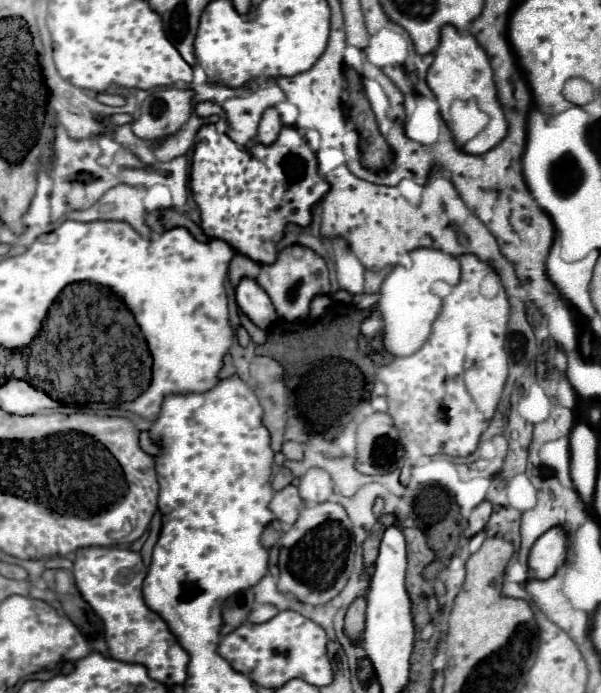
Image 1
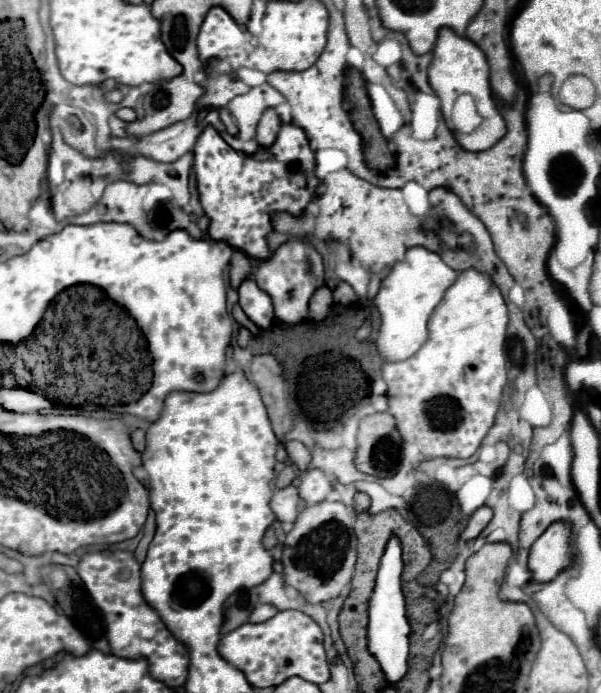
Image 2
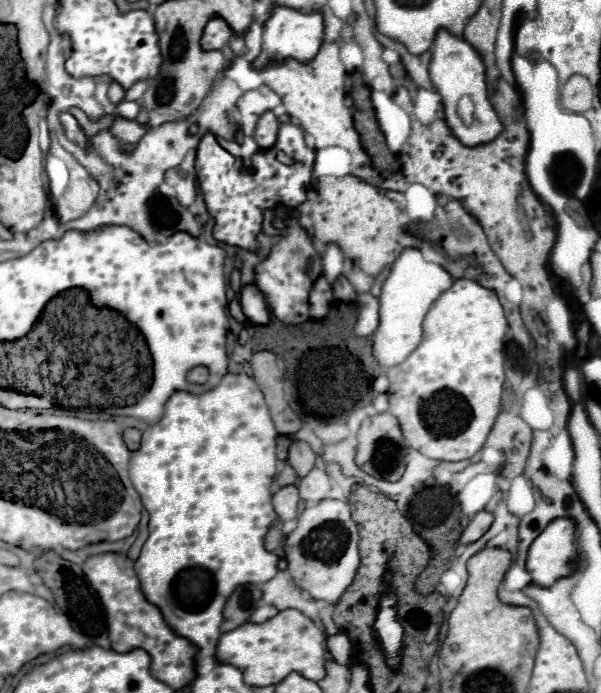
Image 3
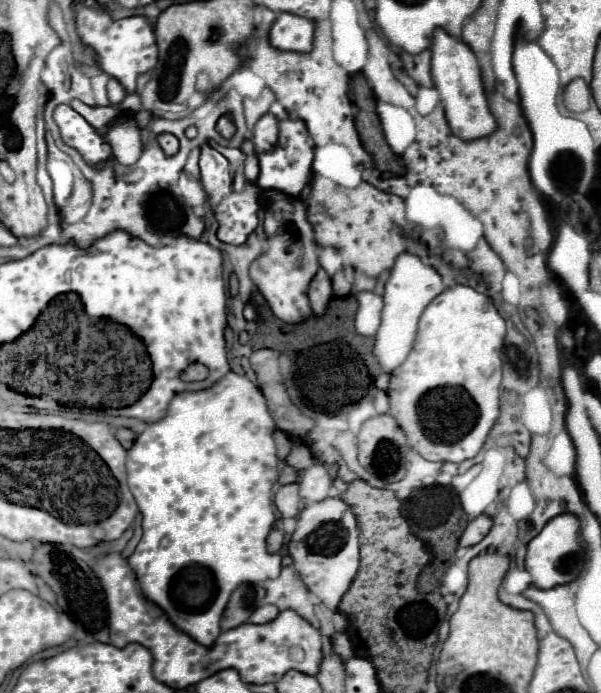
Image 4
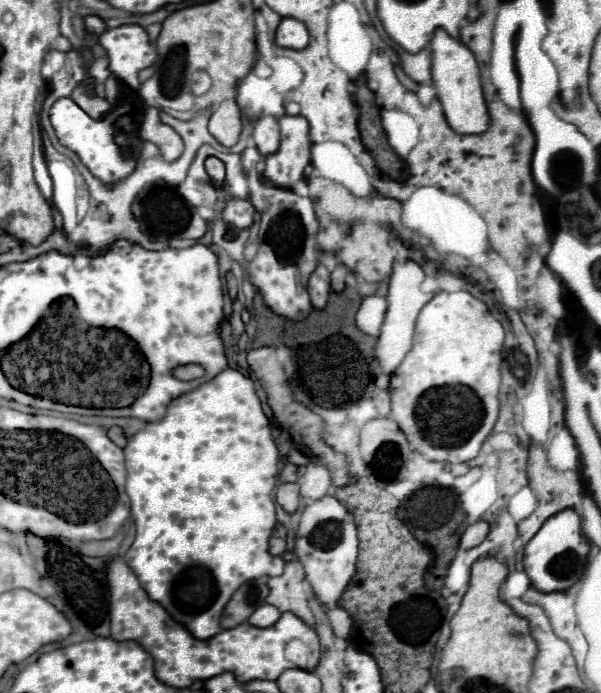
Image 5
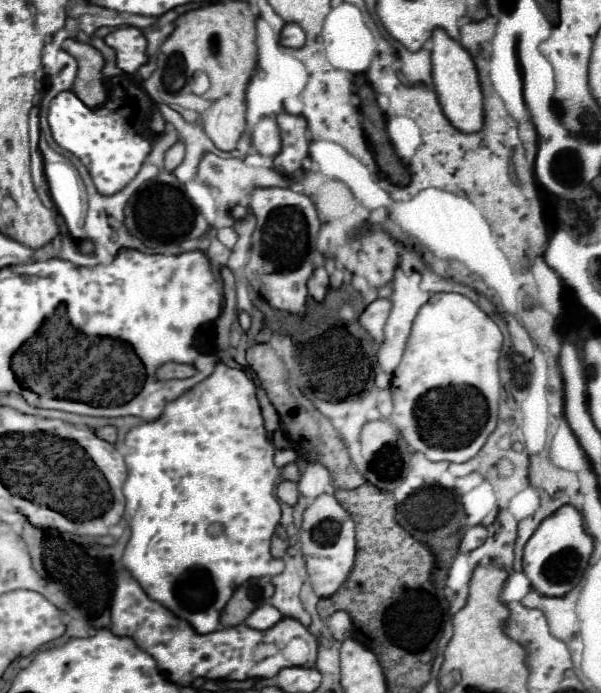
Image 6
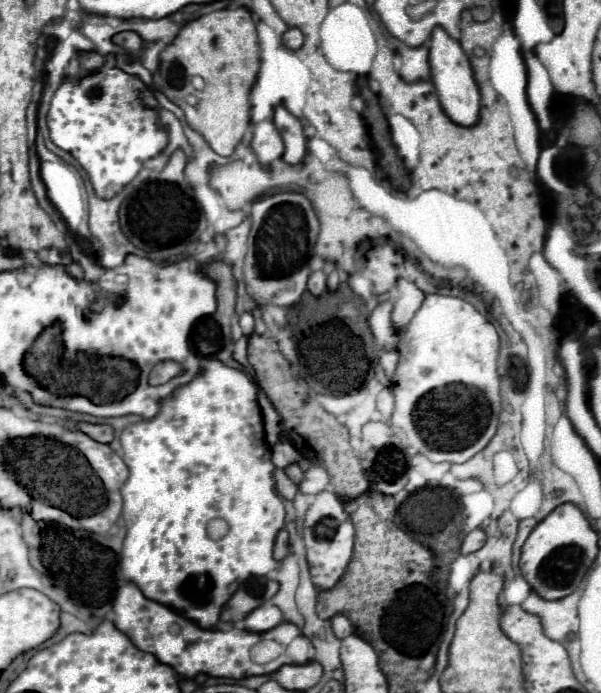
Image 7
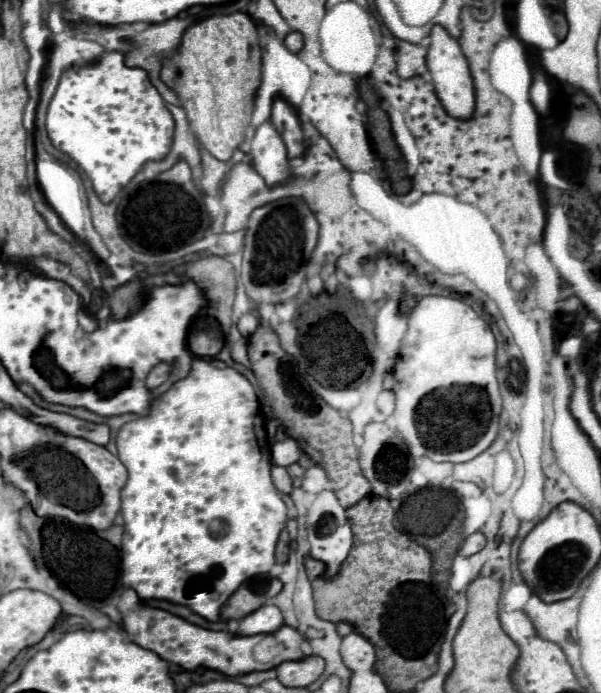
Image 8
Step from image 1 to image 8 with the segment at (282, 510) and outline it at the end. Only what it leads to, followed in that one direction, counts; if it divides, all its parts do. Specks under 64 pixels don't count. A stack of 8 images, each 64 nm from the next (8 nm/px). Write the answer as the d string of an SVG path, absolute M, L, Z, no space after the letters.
M272 466L272 480L274 480L274 486L284 492L284 494L290 494L292 492L292 480L286 472L286 468L282 466Z

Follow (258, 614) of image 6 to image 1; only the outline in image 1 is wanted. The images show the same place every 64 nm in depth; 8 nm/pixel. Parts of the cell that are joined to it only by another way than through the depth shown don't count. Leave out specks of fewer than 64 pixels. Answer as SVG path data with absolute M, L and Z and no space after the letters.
M258 604L250 616L248 616L248 622L252 624L262 624L262 622L268 622L270 618L274 618L278 614L278 608L272 606L272 604Z

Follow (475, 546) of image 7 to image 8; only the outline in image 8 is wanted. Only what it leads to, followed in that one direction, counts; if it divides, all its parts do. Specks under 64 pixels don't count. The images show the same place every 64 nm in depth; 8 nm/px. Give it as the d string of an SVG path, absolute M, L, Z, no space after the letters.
M476 532L476 534L472 534L472 536L468 536L468 538L464 540L464 544L462 544L462 548L460 548L460 554L462 554L462 556L472 556L472 554L480 552L484 546L486 546L486 536L480 534L480 532Z

